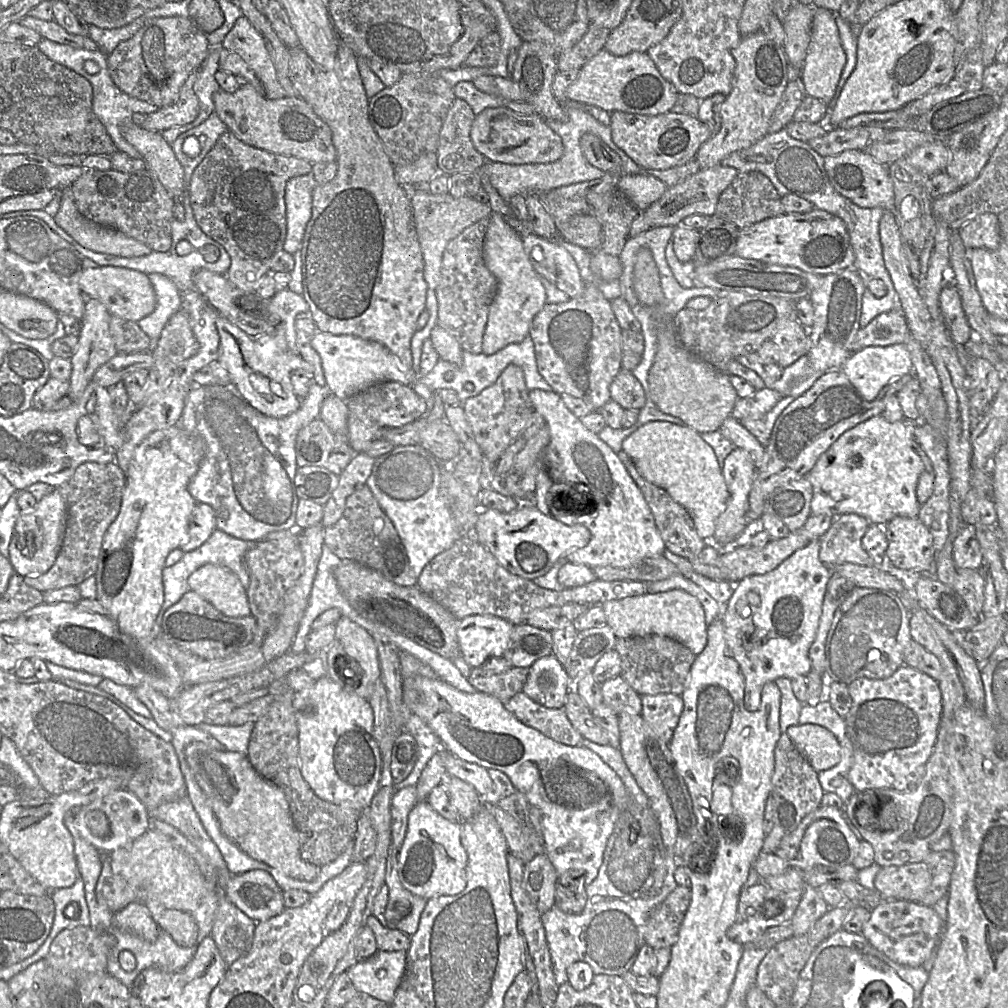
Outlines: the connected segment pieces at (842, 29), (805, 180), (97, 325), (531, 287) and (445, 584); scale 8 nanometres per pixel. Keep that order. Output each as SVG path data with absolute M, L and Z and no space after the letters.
M835 14L836 24L838 27L841 43L846 53L847 60L842 71L840 80L838 82L835 94L833 98L827 102L827 113L825 115L825 122L829 119L831 110L835 106L837 99L845 85L847 79L854 71L857 64L857 36L855 36L851 30L851 26L848 22L844 21L840 15Z
M783 128L774 133L767 133L747 148L732 152L719 164L733 167L738 172L761 172L771 180L781 197L792 194L806 199L815 208L829 212L844 222L855 255L854 268L866 278L882 280L888 289L887 294L881 298L874 296L868 289L865 290L860 317L861 328L867 326L879 314L900 308L897 292L884 264L879 236L879 223L885 210L880 207L862 208L839 194L830 183L824 167L824 157L807 142L792 138Z
M87 297L84 315L80 321L78 345L75 353L70 358L72 372L68 381L70 385L69 395L73 402L81 398L96 371L117 354L109 328L110 317L110 312L100 301Z
M501 214L490 215L490 223L484 237L483 259L487 269L498 281L498 291L489 309L482 342L482 353L492 355L509 344L521 342L529 335L531 322L547 303L547 299L541 275L534 270L524 250L521 234L513 229Z
M472 535L460 536L446 551L435 556L417 578L417 587L461 620L470 615L494 615L514 626L524 623L535 610L578 603L602 605L609 600L624 599L647 593L645 581L595 580L562 591L542 588L532 580L515 575L499 564L494 555Z

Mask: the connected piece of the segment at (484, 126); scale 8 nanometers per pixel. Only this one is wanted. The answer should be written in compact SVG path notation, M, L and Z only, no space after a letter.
M505 106L480 112L472 123L470 137L476 150L488 161L517 165L552 163L563 154L561 138L542 116L522 115Z

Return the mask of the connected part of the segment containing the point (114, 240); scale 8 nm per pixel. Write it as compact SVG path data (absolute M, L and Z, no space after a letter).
M71 188L63 192L55 223L86 249L120 257L139 257L152 250L123 232L84 217L76 207Z

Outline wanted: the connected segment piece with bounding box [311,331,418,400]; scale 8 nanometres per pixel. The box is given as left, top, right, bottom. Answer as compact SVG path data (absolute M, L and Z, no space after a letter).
M317 331L311 345L321 358L326 387L330 393L343 400L379 382L396 381L411 386L418 379L412 367L406 366L396 355L376 341L354 335Z

